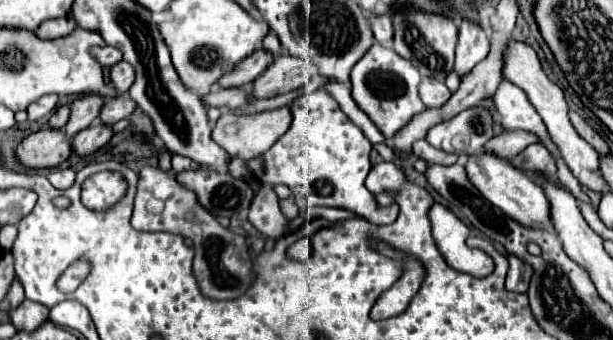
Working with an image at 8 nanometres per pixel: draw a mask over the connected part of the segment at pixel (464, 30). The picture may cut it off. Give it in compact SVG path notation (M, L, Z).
M462 21L460 37L456 47L456 73L466 77L480 61L484 61L490 53L490 39L478 25L470 21Z

